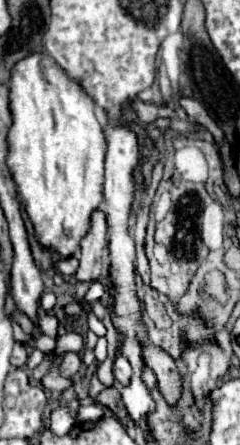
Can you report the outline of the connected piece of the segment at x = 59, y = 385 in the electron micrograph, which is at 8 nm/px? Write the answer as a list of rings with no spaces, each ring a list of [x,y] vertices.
[[[57,358],[57,360],[55,360],[55,366],[53,366],[53,368],[51,368],[51,372],[41,380],[41,384],[43,384],[45,388],[49,388],[49,390],[63,392],[65,388],[69,388],[69,386],[71,386],[71,380],[69,380],[69,378],[59,376],[59,362],[61,362],[61,358]]]

